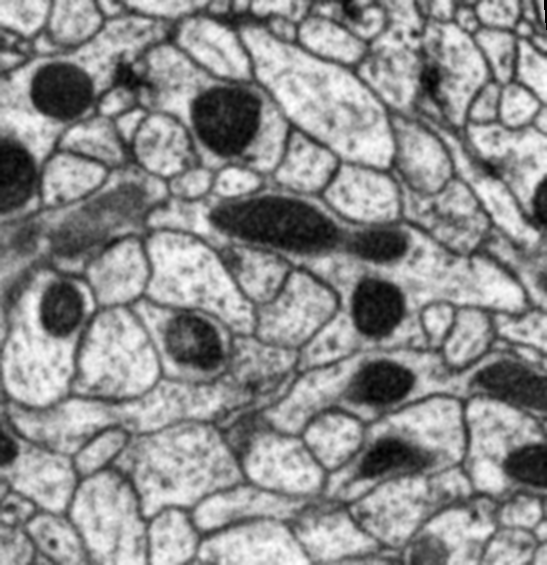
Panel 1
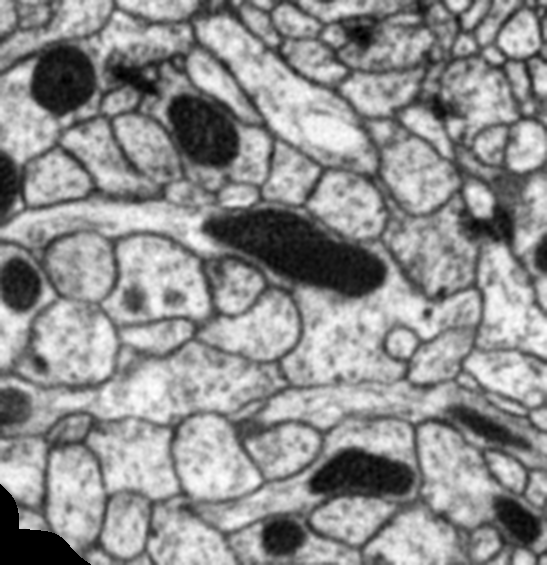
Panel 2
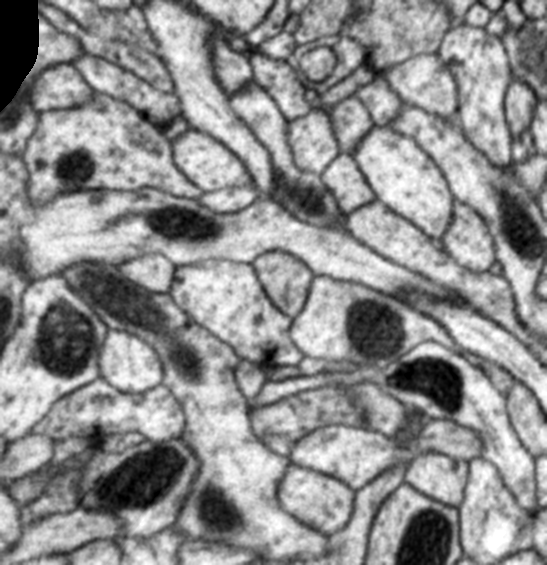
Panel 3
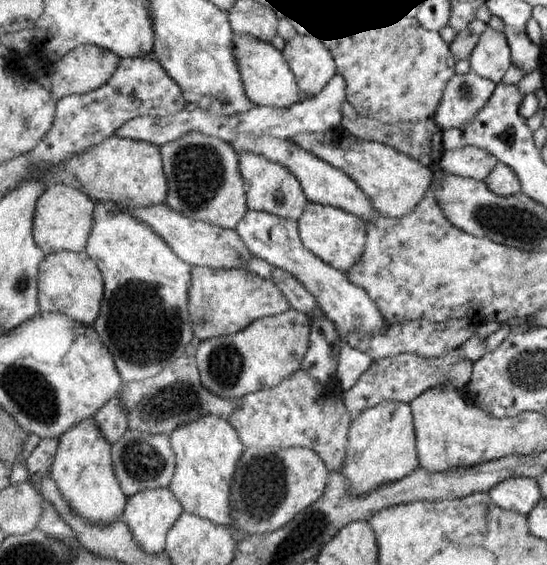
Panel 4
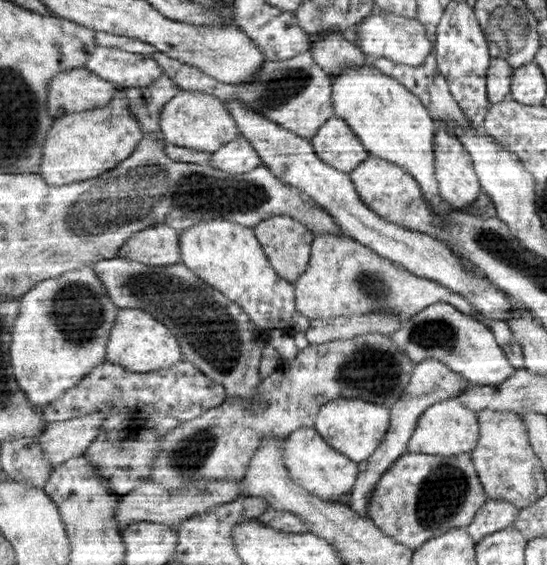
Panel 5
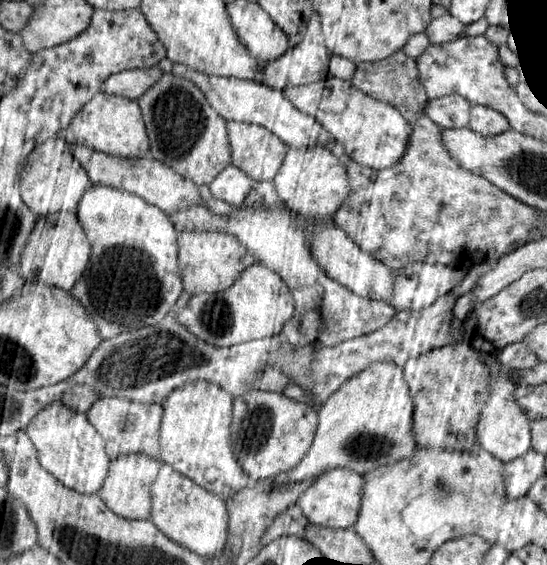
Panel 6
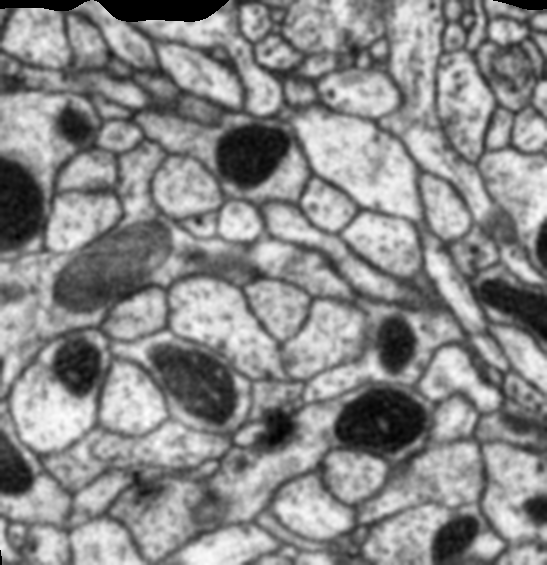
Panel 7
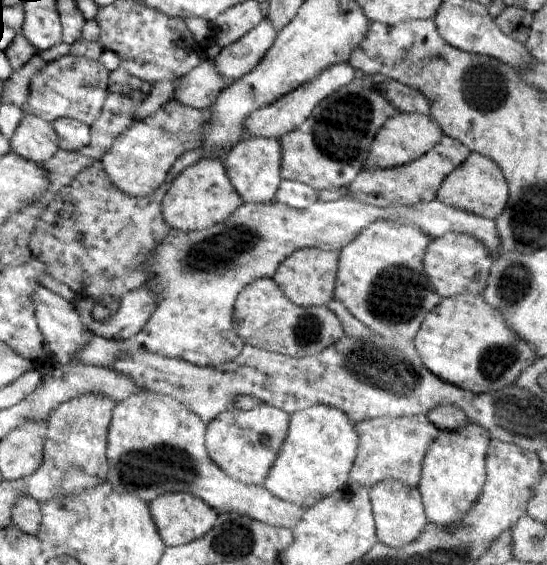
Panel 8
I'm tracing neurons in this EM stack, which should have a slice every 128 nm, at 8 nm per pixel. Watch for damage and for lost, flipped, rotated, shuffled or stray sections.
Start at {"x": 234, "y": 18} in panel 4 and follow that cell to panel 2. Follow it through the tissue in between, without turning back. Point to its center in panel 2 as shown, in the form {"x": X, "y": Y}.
{"x": 259, "y": 22}

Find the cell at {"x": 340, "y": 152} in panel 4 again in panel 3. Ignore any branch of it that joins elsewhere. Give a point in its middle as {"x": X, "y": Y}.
{"x": 470, "y": 244}

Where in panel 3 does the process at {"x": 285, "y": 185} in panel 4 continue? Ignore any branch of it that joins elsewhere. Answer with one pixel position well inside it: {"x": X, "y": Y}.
{"x": 344, "y": 180}

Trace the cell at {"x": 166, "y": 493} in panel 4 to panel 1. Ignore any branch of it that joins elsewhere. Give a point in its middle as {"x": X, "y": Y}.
{"x": 173, "y": 539}

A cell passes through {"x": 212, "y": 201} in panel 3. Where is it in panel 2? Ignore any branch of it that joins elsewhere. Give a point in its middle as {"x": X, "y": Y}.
{"x": 233, "y": 196}

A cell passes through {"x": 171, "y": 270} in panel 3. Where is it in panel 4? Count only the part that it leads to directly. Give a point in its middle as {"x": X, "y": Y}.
{"x": 70, "y": 284}

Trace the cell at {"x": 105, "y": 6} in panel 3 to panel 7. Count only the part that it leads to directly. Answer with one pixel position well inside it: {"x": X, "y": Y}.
{"x": 36, "y": 31}

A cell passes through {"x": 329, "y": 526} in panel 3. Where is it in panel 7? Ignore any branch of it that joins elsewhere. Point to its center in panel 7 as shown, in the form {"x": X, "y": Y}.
{"x": 304, "y": 505}

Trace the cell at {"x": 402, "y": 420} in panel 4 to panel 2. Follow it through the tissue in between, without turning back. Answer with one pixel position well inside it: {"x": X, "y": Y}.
{"x": 378, "y": 457}

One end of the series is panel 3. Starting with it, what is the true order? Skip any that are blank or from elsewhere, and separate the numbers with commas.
3, 5, 7, 1, 2, 8, 6, 4

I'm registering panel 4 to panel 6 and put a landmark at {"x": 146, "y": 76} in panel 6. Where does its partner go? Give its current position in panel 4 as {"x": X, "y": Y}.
{"x": 166, "y": 119}

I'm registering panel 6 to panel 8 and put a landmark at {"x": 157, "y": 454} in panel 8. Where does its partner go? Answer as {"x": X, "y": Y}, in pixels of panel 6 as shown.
{"x": 367, "y": 436}

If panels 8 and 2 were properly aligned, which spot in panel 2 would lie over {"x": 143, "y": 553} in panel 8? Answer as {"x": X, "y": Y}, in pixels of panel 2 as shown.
{"x": 381, "y": 554}

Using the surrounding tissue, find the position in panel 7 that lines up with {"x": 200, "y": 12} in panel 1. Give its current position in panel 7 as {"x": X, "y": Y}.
{"x": 201, "y": 50}

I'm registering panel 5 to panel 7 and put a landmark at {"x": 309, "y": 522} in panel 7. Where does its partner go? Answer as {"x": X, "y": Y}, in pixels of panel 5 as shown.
{"x": 299, "y": 475}

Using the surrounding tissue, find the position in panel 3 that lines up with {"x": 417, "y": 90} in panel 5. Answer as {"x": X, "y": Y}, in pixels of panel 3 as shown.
{"x": 426, "y": 135}

